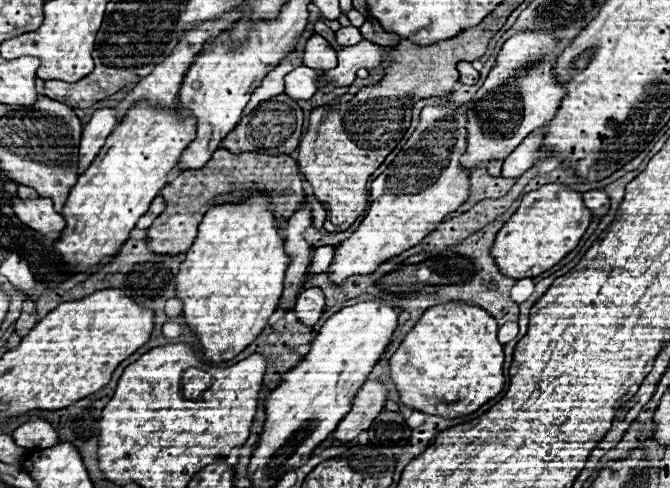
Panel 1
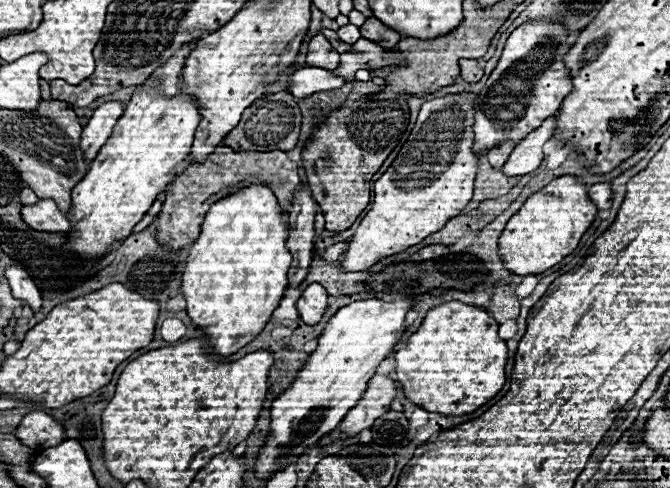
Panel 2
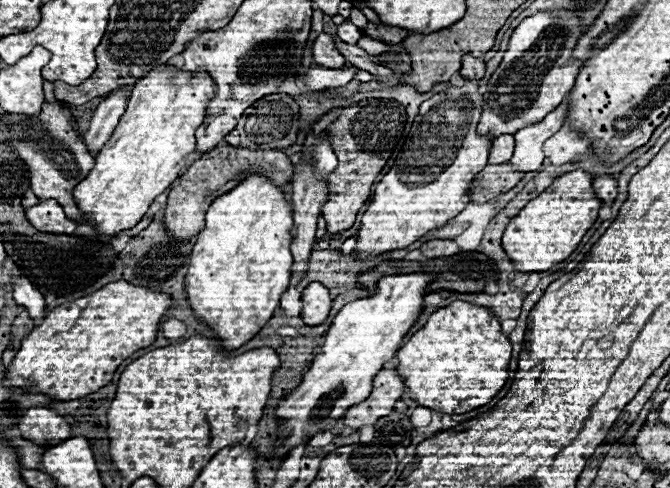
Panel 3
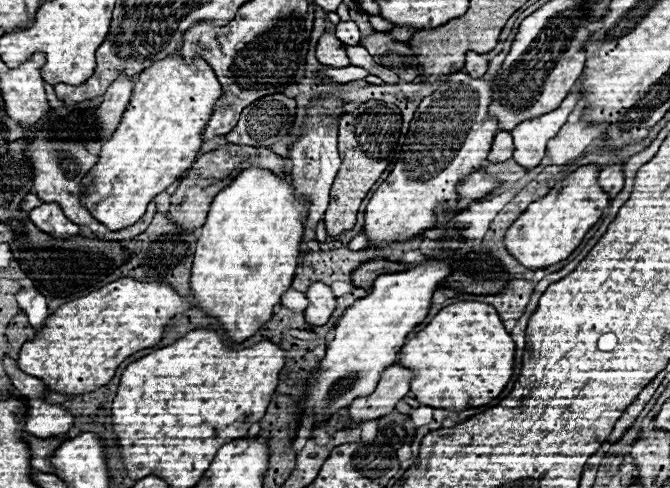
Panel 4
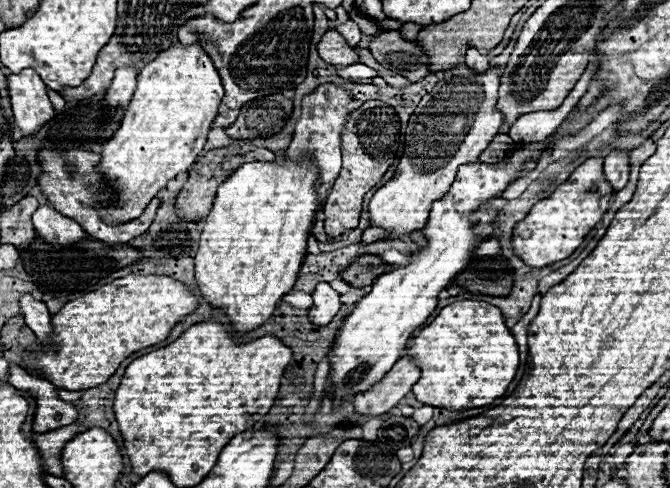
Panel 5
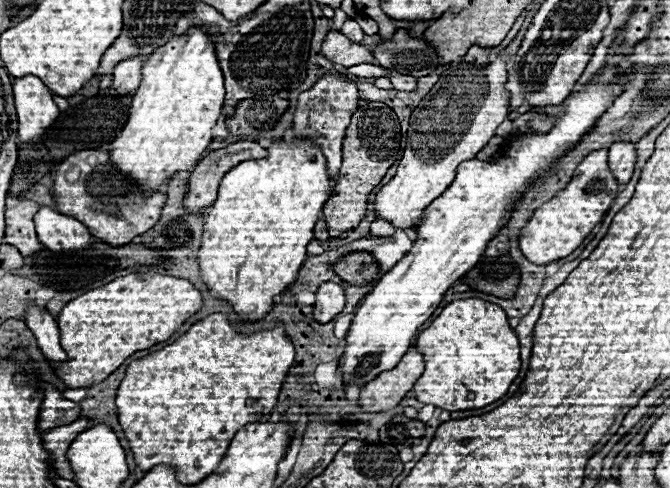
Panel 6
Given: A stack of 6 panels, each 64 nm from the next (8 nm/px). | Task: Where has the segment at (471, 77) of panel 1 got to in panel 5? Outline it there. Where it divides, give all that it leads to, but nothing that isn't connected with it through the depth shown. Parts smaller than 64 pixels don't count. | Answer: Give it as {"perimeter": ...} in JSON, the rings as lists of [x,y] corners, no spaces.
{"perimeter":[[[470,48],[468,54],[466,54],[466,64],[476,70],[476,72],[484,72],[488,68],[488,58],[484,54],[480,54],[480,50],[476,48]]]}

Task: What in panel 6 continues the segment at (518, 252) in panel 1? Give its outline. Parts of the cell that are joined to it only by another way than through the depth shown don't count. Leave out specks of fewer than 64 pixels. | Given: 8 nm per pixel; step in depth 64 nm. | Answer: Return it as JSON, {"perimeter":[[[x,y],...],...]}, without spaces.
{"perimeter":[[[600,148],[584,158],[576,168],[568,188],[558,192],[550,202],[534,210],[520,234],[520,250],[534,264],[550,264],[572,254],[584,238],[598,226],[608,212],[612,200],[618,196],[618,182],[608,166],[608,148]]]}

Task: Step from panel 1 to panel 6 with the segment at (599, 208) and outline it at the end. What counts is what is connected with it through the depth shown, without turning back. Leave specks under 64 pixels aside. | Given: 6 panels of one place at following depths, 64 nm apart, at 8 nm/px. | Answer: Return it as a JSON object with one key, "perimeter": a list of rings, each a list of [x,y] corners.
{"perimeter":[[[614,142],[608,152],[608,164],[612,164],[612,172],[616,172],[616,180],[620,180],[620,184],[626,184],[632,178],[636,166],[636,144]]]}

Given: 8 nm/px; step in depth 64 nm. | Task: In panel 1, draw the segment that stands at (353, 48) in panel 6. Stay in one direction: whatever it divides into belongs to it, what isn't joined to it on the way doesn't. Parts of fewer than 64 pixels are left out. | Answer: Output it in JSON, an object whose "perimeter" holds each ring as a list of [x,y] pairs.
{"perimeter":[[[314,34],[306,42],[302,62],[304,62],[304,66],[316,68],[316,70],[332,70],[332,68],[336,68],[336,50],[320,34]]]}

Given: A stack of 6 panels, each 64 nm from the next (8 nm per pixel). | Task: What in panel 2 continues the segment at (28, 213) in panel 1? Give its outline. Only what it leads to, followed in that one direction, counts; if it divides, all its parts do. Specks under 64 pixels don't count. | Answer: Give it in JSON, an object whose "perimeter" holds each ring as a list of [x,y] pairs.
{"perimeter":[[[40,200],[32,206],[22,206],[20,210],[24,222],[38,232],[70,232],[72,224],[66,214],[62,214],[54,200]]]}

